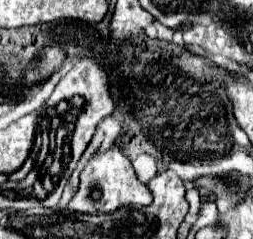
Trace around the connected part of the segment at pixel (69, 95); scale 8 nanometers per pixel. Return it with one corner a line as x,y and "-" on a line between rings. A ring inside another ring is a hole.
93,59
77,61
73,69
57,83
53,95
41,107
41,111
45,111
45,107
53,107
53,103
73,103
73,107
77,107
77,127
73,127
73,163
77,163
83,151
87,149
99,121
103,121
107,115
113,113
113,99
109,95
107,71
101,65
93,63

